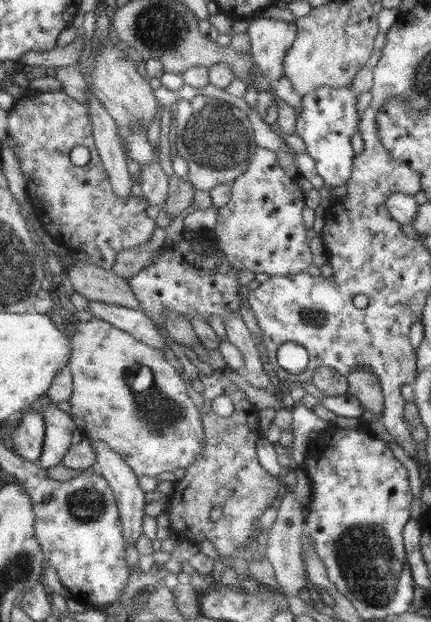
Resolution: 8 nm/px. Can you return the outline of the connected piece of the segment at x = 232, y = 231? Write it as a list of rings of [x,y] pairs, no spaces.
[[[255,147],[246,170],[230,185],[228,202],[217,208],[212,228],[226,262],[237,271],[250,270],[259,278],[306,271],[312,264],[312,255],[300,215],[305,196],[295,185],[294,178],[286,176],[279,167],[276,153]]]

